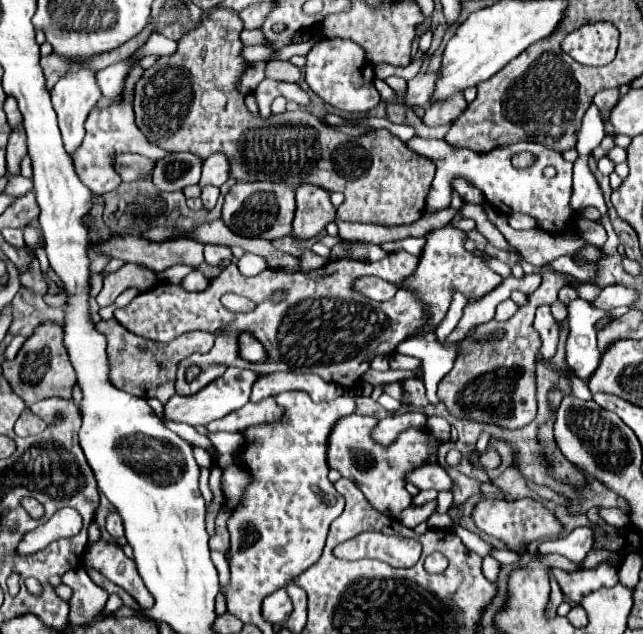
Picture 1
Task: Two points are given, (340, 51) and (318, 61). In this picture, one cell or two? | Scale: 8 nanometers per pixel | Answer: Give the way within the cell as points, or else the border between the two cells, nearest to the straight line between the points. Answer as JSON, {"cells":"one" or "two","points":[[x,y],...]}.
{"cells":"one","points":[[327,53]]}

